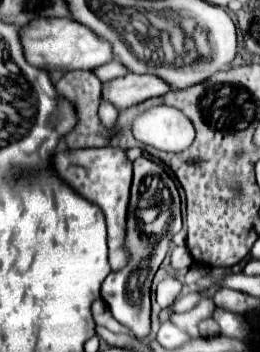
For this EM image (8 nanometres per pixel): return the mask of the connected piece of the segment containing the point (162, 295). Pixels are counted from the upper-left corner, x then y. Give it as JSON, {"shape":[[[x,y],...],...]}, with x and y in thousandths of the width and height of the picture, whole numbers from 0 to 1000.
{"shape":[[[673,790],[627,795],[604,813],[604,858],[619,864],[619,875],[650,875],[681,852],[681,841],[696,835],[696,818],[704,818],[704,807],[688,795],[673,795]]]}

